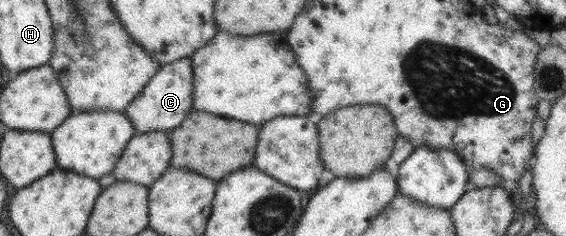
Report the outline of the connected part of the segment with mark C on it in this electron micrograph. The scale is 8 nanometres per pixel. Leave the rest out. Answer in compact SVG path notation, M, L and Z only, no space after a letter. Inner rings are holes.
M182 57L174 63L162 64L147 85L135 95L123 113L135 128L136 134L167 132L179 127L193 111L191 58Z

